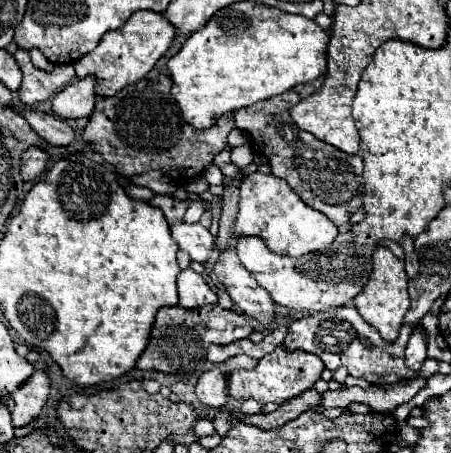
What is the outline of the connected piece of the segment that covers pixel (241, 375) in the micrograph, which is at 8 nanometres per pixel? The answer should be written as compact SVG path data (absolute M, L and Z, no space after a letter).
M276 346L274 352L266 354L264 358L258 360L256 368L252 370L234 370L228 378L228 392L234 398L246 400L246 398L254 398L262 404L268 402L276 402L282 404L294 396L300 396L304 390L312 388L314 382L320 378L324 370L324 362L320 362L320 358L316 358L316 354L304 354L300 350L284 350L284 346Z

